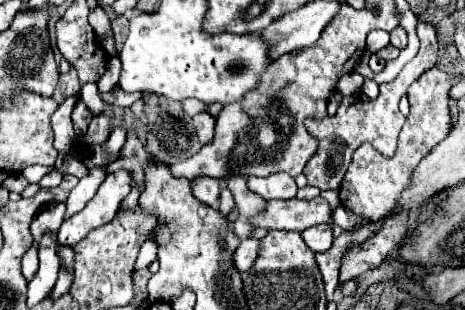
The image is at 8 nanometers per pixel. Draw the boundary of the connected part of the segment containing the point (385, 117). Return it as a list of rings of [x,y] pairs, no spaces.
[[[423,21],[417,25],[417,35],[421,41],[419,53],[403,67],[396,79],[379,85],[379,97],[375,101],[367,101],[361,95],[343,97],[335,115],[327,115],[321,121],[313,121],[313,119],[305,121],[305,129],[309,129],[309,133],[313,133],[313,137],[319,143],[317,153],[313,155],[313,159],[303,169],[303,175],[307,177],[307,185],[319,187],[319,189],[339,189],[343,175],[351,163],[353,151],[365,141],[369,141],[385,157],[391,157],[395,153],[397,135],[405,123],[405,117],[399,113],[397,105],[399,105],[402,97],[407,95],[407,89],[410,85],[417,81],[425,71],[429,71],[437,61],[435,27],[431,23]]]

